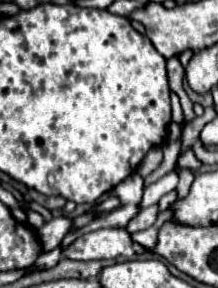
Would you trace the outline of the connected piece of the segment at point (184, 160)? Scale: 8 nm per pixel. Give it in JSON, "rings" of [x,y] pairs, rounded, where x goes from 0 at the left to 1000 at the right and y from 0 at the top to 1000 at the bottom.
{"rings":[[[867,514],[844,535],[826,538],[812,556],[812,569],[835,583],[908,587],[927,576],[927,563],[899,549],[885,517]]]}

